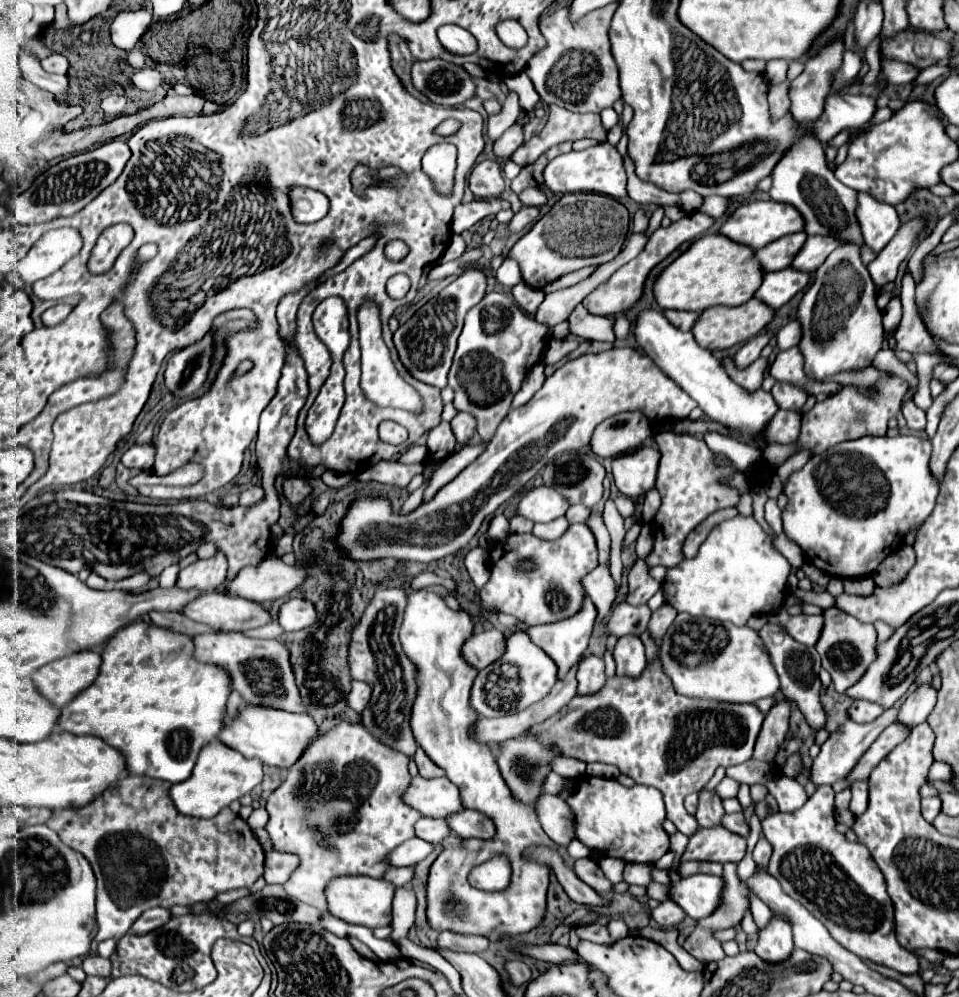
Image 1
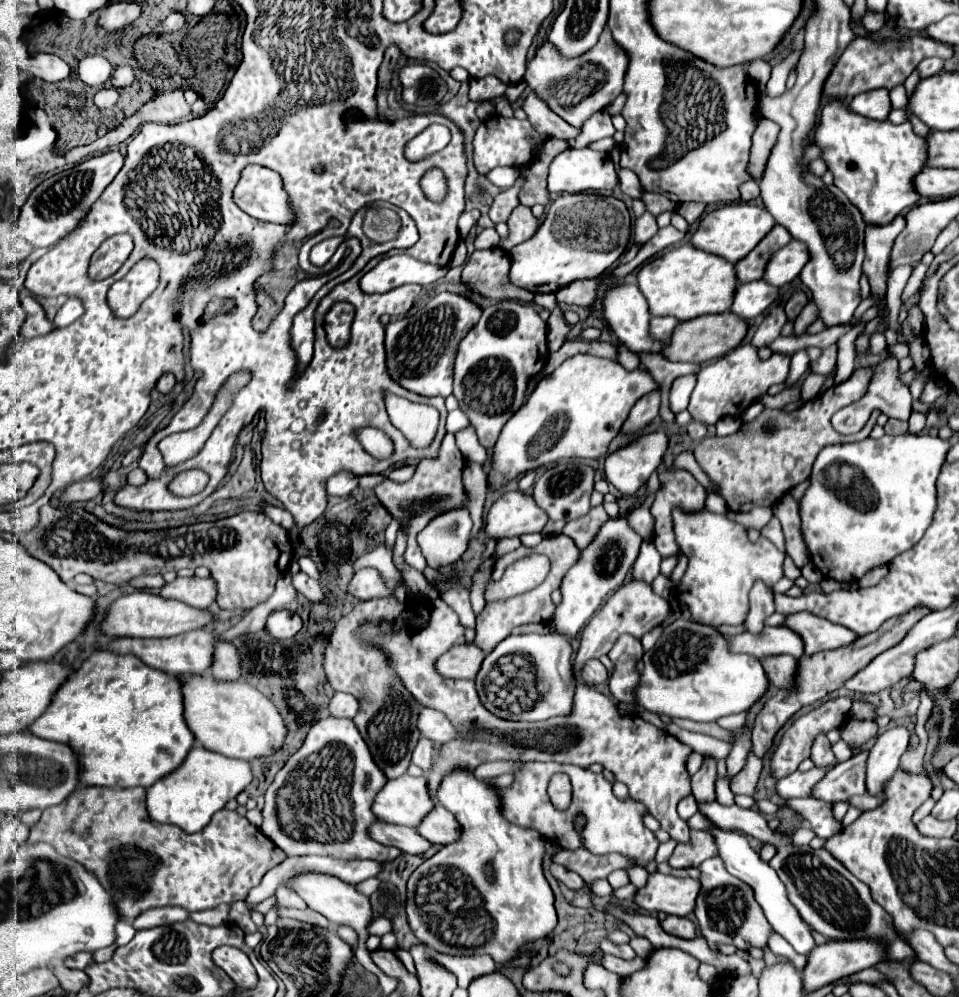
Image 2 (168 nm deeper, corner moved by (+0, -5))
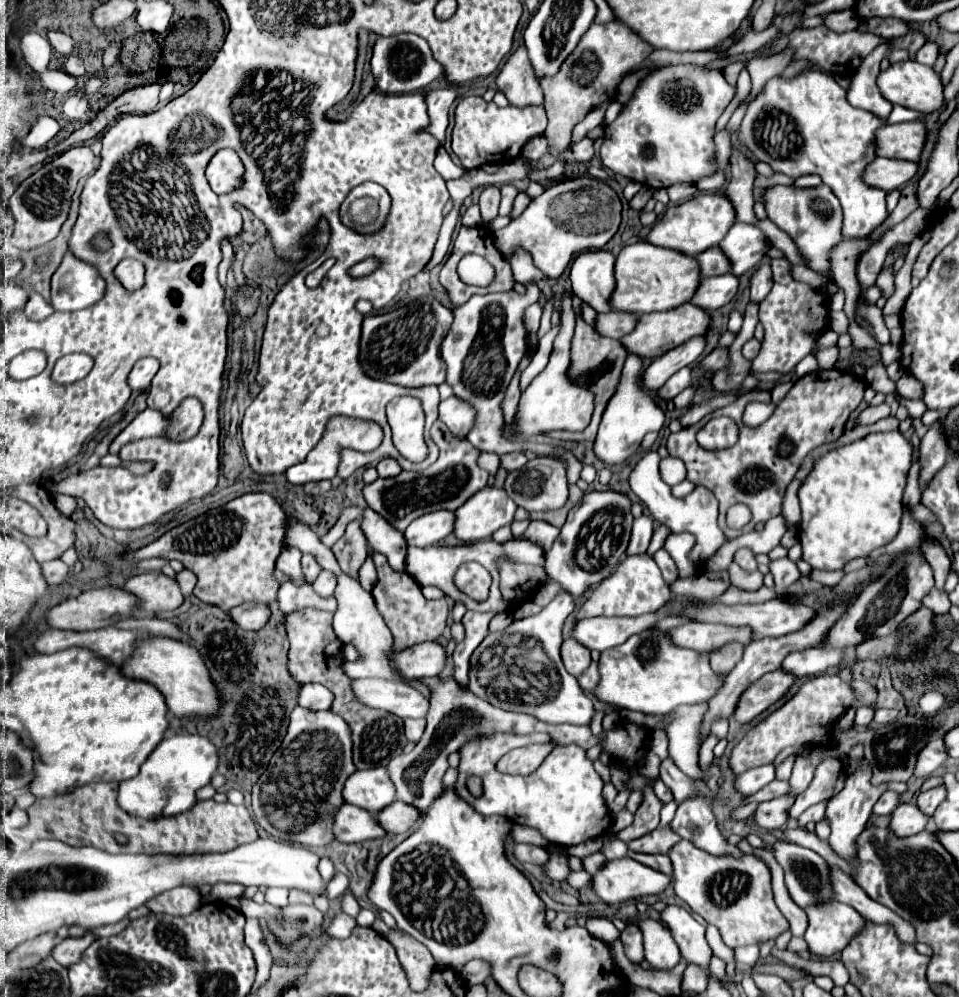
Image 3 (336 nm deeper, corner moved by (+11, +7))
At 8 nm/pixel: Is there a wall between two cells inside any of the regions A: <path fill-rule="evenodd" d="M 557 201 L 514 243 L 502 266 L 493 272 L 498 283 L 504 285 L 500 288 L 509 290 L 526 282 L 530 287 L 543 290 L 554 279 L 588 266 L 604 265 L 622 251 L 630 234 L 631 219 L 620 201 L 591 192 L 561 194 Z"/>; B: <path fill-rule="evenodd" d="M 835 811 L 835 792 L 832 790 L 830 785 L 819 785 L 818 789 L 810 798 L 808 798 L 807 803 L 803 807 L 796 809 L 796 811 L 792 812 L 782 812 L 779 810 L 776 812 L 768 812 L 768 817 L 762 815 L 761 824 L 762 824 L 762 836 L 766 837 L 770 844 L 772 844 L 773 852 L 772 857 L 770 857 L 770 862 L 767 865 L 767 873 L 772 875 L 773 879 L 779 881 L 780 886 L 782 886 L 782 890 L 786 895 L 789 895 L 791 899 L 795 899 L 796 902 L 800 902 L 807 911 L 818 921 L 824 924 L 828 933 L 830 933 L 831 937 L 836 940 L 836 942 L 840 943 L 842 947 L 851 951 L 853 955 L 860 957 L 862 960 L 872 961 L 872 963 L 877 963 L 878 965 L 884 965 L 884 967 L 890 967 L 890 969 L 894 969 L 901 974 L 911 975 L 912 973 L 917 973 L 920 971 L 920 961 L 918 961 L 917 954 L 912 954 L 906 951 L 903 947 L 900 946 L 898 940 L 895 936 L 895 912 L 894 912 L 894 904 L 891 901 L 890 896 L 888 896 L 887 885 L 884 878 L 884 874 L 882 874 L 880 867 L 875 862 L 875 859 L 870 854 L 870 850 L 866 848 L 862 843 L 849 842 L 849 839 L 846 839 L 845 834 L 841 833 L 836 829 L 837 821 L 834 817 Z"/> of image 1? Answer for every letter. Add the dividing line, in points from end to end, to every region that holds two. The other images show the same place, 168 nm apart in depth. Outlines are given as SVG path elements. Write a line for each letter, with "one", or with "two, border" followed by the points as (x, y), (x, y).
A: two, border (506, 257), (512, 258), (517, 263), (523, 281)
B: one

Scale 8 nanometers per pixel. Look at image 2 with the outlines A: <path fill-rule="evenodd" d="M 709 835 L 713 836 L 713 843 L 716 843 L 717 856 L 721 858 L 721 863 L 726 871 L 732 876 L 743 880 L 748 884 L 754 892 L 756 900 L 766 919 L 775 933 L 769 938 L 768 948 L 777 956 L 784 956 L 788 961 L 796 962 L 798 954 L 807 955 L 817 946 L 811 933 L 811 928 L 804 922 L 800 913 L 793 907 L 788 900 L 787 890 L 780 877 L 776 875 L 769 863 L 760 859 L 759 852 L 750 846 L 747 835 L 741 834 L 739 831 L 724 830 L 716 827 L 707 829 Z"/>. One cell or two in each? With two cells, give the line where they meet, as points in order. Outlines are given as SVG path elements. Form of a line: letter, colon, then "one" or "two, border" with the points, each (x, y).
A: two, border (775, 933), (779, 933), (798, 953)

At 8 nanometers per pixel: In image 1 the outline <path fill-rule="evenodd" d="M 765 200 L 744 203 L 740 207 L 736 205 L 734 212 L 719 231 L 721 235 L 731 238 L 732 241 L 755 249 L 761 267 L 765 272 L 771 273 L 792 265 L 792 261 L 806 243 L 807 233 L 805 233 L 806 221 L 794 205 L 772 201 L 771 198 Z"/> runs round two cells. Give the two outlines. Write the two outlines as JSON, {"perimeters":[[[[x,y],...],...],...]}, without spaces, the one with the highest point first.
{"perimeters":[[[[765,198],[765,200],[744,203],[740,207],[736,205],[732,215],[720,227],[720,234],[731,238],[736,243],[748,245],[748,247],[758,250],[761,247],[767,247],[768,244],[778,239],[786,237],[786,235],[805,232],[806,221],[794,205],[772,201],[771,198]]],[[[801,232],[776,240],[756,250],[756,257],[760,260],[761,267],[765,272],[776,272],[792,265],[796,255],[806,243],[807,233]]]]}

